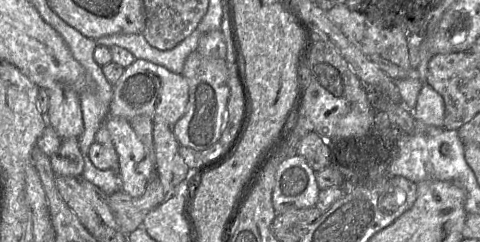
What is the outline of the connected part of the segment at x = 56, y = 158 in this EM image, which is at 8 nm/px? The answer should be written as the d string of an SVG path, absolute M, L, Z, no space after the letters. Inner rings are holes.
M78 138L62 139L60 148L50 157L50 163L55 175L82 177L84 156Z

